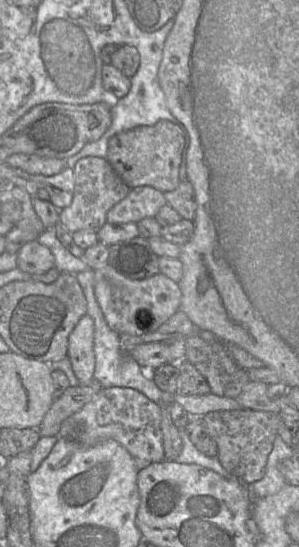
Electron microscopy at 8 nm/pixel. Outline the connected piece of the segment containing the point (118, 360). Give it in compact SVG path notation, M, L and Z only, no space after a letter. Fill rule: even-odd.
M88 269L73 275L76 276L83 290L87 301L87 314L92 318L94 323L95 368L91 384L99 383L99 385L103 388L126 387L135 389L153 402L157 403L159 406L168 406L173 403L174 394L161 391L157 388L148 372L144 368L140 367L129 354L126 354L121 350L119 335L106 323L101 308L96 300L94 293L94 270Z

